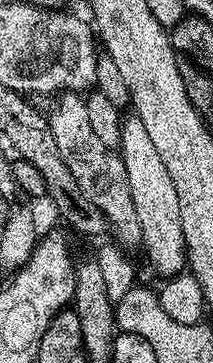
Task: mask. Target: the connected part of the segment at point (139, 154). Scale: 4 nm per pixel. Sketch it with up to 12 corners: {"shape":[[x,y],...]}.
{"shape":[[135,113],[118,154],[160,277],[185,270],[182,213],[166,164]]}

